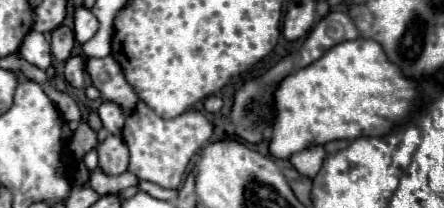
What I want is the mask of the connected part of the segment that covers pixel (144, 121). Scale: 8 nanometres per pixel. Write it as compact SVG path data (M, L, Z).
M138 101L136 111L130 117L126 117L122 133L130 151L128 171L134 173L140 181L152 181L160 187L176 189L192 155L210 141L212 131L214 125L200 111L188 109L174 119L162 119L144 101Z

